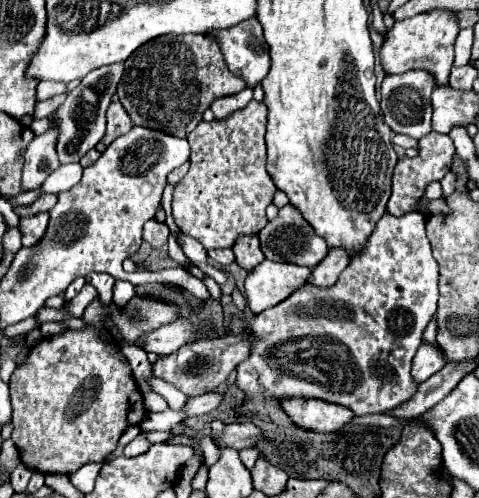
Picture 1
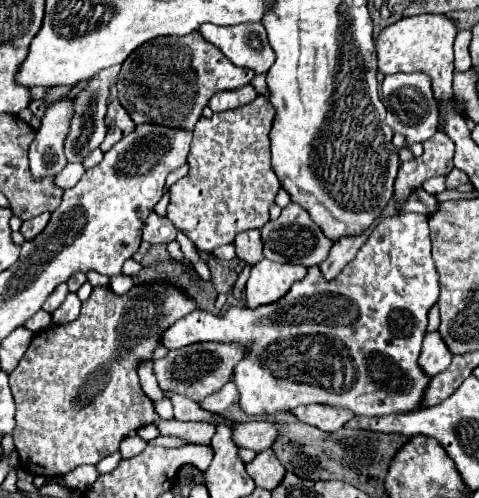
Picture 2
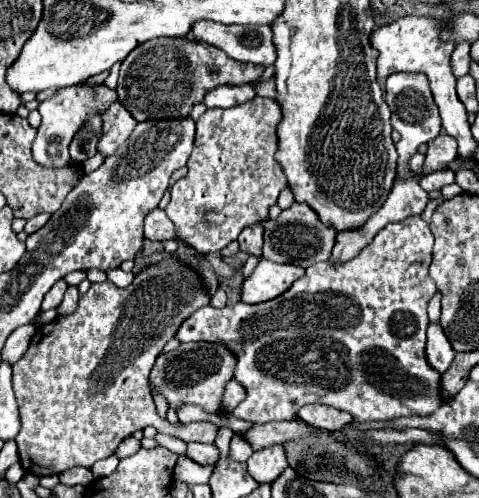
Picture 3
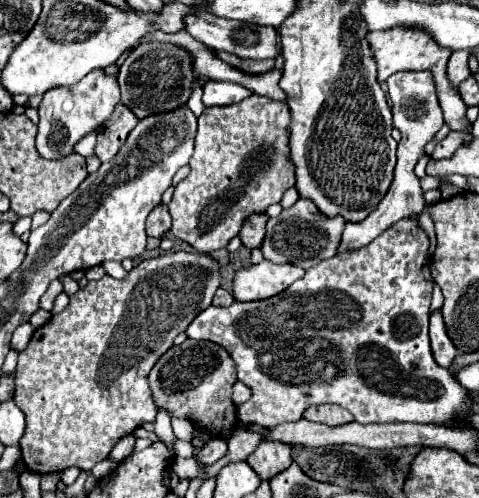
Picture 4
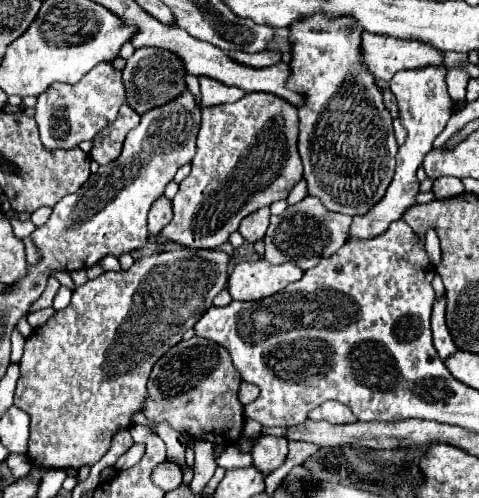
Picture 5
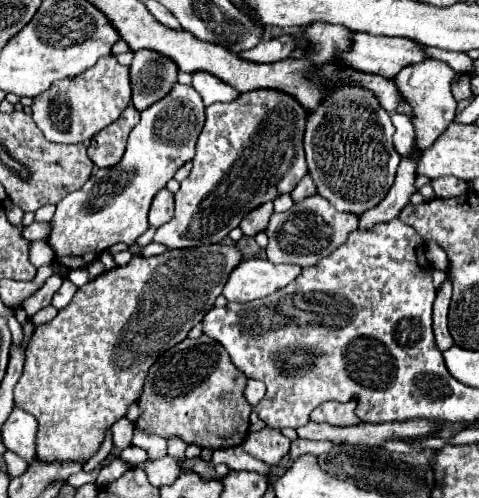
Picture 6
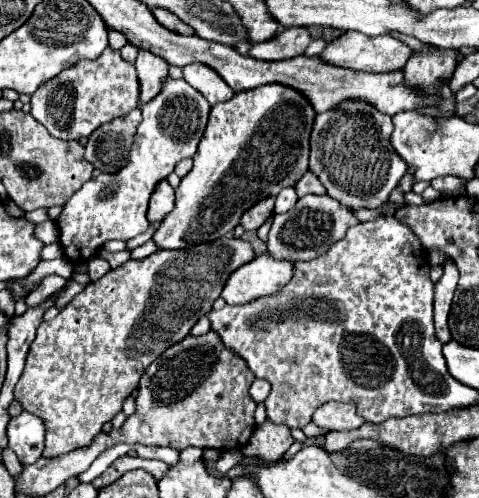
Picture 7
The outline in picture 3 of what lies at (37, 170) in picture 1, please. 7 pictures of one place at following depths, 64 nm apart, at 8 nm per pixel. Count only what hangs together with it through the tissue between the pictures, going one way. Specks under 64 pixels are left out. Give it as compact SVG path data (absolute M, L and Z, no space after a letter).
M104 84L100 86L68 86L64 90L60 90L60 94L56 94L54 98L46 100L40 104L38 112L42 114L42 124L38 128L38 136L32 144L32 158L36 164L40 164L42 168L64 168L70 164L70 156L68 156L68 144L74 136L74 132L80 130L80 124L84 124L84 120L96 112L106 112L108 104L112 104L116 100L116 92L106 88Z

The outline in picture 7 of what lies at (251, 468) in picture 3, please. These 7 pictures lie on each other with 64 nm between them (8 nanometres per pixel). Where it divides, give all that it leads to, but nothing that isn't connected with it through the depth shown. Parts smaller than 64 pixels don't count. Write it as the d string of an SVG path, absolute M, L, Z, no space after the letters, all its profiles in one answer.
M264 422L260 428L252 432L252 438L240 452L244 456L256 456L266 462L278 462L292 444L294 440L288 428Z

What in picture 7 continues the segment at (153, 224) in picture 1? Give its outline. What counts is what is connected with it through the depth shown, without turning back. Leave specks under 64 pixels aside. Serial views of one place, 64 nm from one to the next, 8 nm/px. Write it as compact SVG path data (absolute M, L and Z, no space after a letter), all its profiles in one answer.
M160 182L150 198L150 208L148 208L150 224L162 222L172 210L174 210L174 188L168 182Z

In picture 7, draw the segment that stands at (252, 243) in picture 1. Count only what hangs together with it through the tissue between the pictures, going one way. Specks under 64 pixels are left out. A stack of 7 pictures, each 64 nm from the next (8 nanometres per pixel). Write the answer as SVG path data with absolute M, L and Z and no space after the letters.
M274 198L272 200L262 200L260 204L256 204L256 208L250 208L248 212L244 212L240 224L244 230L258 230L272 214L274 208Z

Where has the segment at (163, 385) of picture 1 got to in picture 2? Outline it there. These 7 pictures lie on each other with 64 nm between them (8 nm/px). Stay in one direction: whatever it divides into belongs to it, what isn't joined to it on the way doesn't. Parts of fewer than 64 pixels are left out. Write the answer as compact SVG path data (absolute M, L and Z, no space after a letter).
M162 390L162 394L172 402L176 420L198 420L198 422L216 420L216 422L220 422L214 414L208 414L208 412L196 408L196 402L186 398L186 396L182 396L182 394L176 394L176 392L170 392L170 390Z

